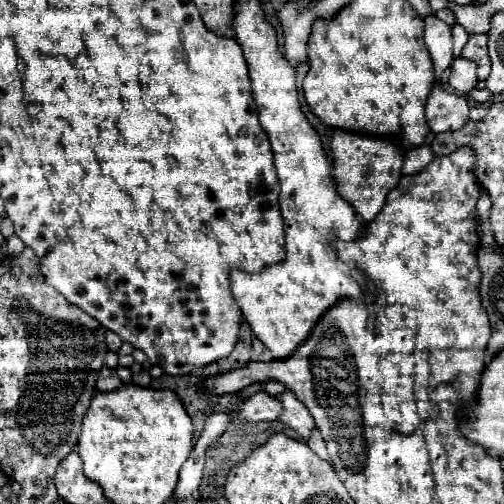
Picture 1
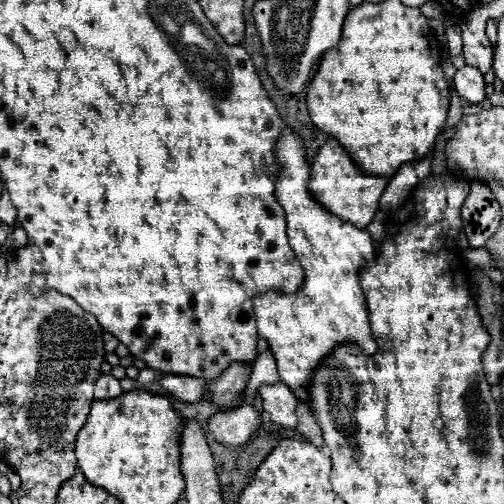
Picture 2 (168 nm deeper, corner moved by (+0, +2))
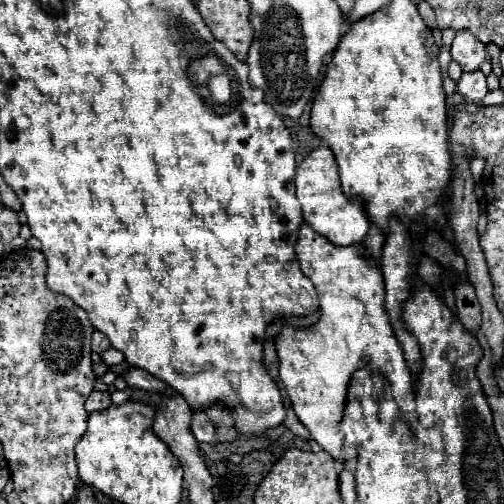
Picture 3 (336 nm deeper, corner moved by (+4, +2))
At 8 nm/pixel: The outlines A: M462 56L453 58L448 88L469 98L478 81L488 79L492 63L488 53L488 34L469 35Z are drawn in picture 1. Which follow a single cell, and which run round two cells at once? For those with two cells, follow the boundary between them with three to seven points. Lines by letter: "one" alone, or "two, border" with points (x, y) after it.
A: two, border (461, 56), (475, 63), (476, 74), (480, 80)

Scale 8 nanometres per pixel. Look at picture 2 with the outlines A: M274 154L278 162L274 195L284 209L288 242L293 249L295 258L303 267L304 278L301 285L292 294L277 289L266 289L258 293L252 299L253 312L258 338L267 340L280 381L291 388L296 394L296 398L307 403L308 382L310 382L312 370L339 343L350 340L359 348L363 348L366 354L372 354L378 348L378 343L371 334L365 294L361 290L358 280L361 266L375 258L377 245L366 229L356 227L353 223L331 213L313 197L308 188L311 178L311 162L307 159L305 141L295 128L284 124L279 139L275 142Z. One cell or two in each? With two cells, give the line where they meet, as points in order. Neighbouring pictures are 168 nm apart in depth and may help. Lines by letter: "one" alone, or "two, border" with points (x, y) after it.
A: one

